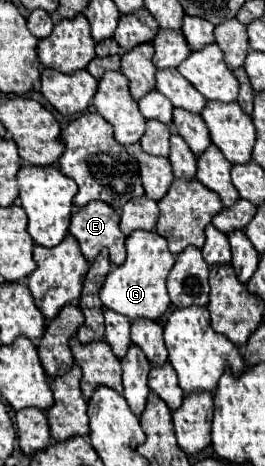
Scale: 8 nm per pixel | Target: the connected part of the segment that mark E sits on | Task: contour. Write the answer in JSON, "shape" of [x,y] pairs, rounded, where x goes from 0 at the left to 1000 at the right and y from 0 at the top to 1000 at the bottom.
{"shape":[[[351,431],[306,444],[268,466],[260,500],[298,517],[328,560],[351,560],[404,530],[426,569],[472,564],[472,509],[449,491],[449,457],[419,440]]]}

